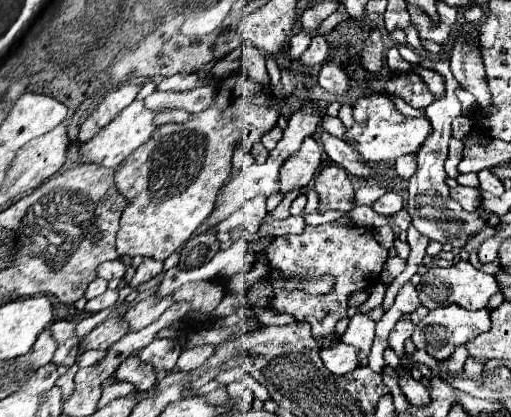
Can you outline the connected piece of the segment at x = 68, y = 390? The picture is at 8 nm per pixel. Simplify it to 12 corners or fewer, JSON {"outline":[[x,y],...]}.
{"outline":[[78,364],[70,366],[66,374],[56,380],[56,386],[62,390],[66,400],[74,390],[74,374]]}

